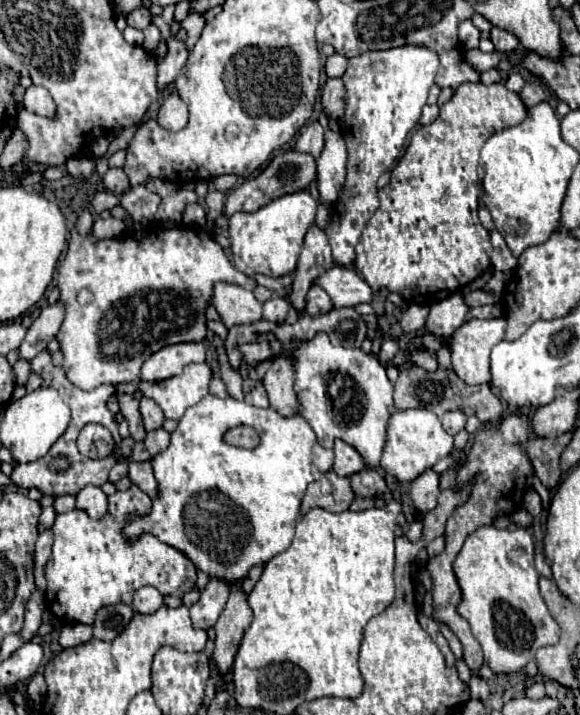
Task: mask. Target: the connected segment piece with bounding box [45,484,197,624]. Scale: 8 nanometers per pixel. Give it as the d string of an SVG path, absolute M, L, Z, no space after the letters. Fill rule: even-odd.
M131 484L131 488L125 492L117 490L109 496L109 510L103 518L87 518L83 510L71 510L57 516L53 524L53 552L45 566L45 602L47 610L55 616L55 620L63 624L91 624L95 612L101 606L119 602L131 604L135 590L139 590L141 586L155 586L161 594L179 598L191 588L195 588L195 564L181 550L161 542L153 534L143 534L127 550L127 542L121 538L119 530L125 524L125 516L131 512L151 512L151 498L135 484Z

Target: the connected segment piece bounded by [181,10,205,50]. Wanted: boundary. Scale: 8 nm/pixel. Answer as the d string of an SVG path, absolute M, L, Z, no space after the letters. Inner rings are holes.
M189 12L189 16L181 22L181 26L187 30L187 48L191 50L193 46L195 46L195 42L199 40L199 36L201 36L201 32L203 32L203 26L205 26L205 18L203 18L203 14L199 14L199 12Z

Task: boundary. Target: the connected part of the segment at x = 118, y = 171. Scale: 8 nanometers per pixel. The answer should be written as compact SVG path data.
M109 168L105 174L103 174L103 184L109 192L113 192L115 196L121 196L129 190L129 180L123 172L123 168Z

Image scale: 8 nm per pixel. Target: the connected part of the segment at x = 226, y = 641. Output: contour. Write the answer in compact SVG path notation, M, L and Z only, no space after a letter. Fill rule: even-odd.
M243 580L231 584L229 600L215 624L217 638L215 638L213 660L221 674L231 670L231 664L237 654L243 632L251 624L251 618L253 618L253 612L247 602L247 592L241 586L243 586Z

